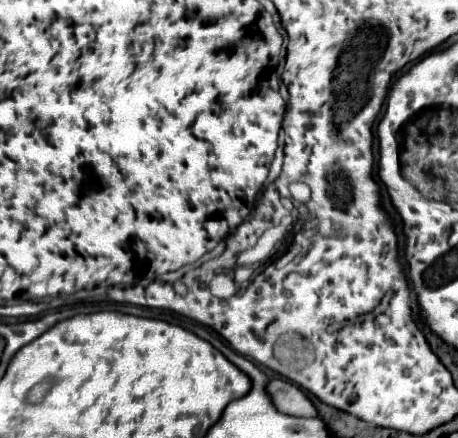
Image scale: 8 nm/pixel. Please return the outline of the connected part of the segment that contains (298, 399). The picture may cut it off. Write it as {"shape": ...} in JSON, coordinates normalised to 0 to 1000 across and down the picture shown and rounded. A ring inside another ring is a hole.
{"shape":[[[590,868],[585,895],[594,900],[598,927],[633,950],[655,950],[655,954],[694,954],[694,936],[686,922],[672,913],[672,904],[642,881],[629,868]]]}

